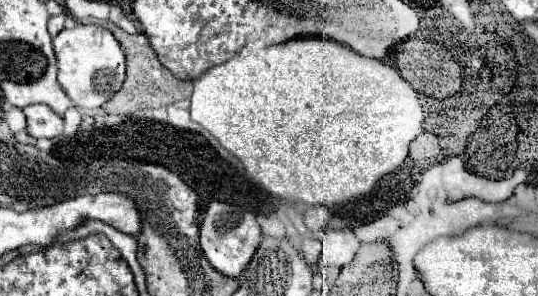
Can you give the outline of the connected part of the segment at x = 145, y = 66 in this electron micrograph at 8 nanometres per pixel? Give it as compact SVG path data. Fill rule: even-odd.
M112 30L112 32L116 40L122 44L122 50L126 52L126 80L120 92L102 106L108 114L132 114L142 108L158 108L158 106L166 106L166 104L190 98L192 82L178 80L166 68L162 68L160 60L156 58L156 52L152 50L144 34L126 34L124 30Z

